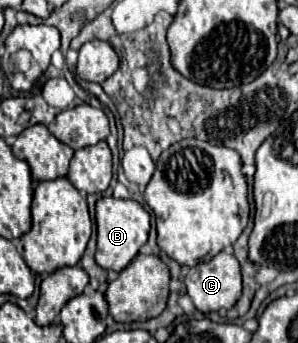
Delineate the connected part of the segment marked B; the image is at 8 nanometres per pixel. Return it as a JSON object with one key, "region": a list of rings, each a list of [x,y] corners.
{"region":[[[113,196],[97,200],[97,254],[95,260],[103,270],[121,272],[137,256],[139,248],[147,242],[151,230],[149,212],[135,200],[117,200]]]}

